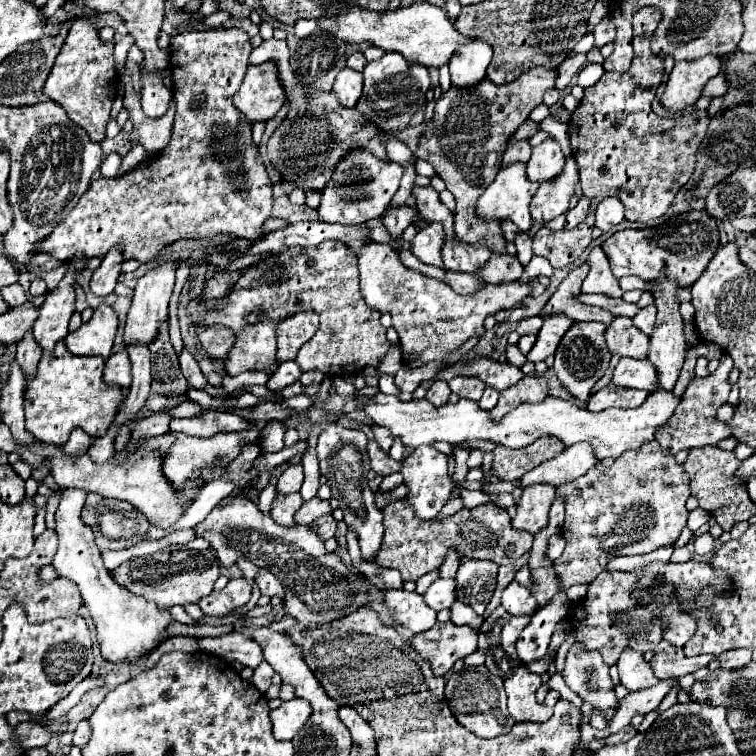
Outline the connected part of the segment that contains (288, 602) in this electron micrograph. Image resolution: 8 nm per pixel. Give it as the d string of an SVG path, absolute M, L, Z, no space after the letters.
M225 496L209 516L195 526L195 534L205 538L211 548L219 552L219 562L225 568L231 568L239 558L251 560L259 568L269 568L279 580L285 582L285 612L291 614L297 622L321 622L321 616L347 616L349 612L361 608L367 602L367 582L355 572L349 572L347 566L335 556L325 552L323 540L311 532L307 526L279 526L267 514L263 514L249 498L243 496Z

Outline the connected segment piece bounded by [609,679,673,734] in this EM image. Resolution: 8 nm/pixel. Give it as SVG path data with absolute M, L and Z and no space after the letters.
M669 679L661 681L657 686L647 688L647 690L629 692L623 700L619 700L619 706L615 708L615 714L609 720L609 730L613 734L617 734L621 728L631 724L631 718L635 714L649 714L651 710L655 710L672 687L673 679Z

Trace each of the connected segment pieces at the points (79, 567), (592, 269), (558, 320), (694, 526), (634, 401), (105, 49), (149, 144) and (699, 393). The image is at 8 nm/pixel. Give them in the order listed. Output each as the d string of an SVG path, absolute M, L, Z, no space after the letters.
M69 488L63 492L59 510L55 514L55 532L59 536L59 546L51 566L55 568L59 578L71 580L79 588L83 604L87 606L95 622L103 658L109 662L133 662L167 638L163 636L163 630L167 628L171 618L167 610L159 610L155 604L141 600L109 576L103 566L101 554L93 542L91 528L81 522L81 508L85 504L85 496L87 492L79 488Z
M599 246L589 252L587 264L589 264L589 274L583 280L581 292L587 292L587 294L595 292L595 294L611 296L611 298L619 298L623 294L621 288L619 288L617 278L609 270L607 256L605 256L605 252Z
M549 316L543 322L543 328L537 334L537 342L533 344L531 352L527 354L529 362L539 362L545 360L547 356L555 354L555 348L565 332L565 328L569 328L569 324L573 324L573 320L565 318L565 316Z
M695 508L693 512L689 512L687 528L689 528L691 532L695 532L695 530L699 530L703 524L707 524L707 522L709 522L709 512L703 510L703 508Z
M615 384L603 386L597 394L593 394L587 402L587 408L593 412L607 410L607 408L637 408L645 402L649 392L645 390L633 390L633 388L621 388Z
M75 20L49 72L49 78L43 86L43 94L53 102L61 104L63 110L71 116L71 120L85 128L93 142L101 142L105 138L105 126L109 122L117 82L119 76L113 68L113 42L101 44L95 24L87 20Z
M129 84L129 88L125 90L127 92L123 96L123 108L129 112L129 120L137 132L139 144L145 148L147 154L159 152L169 142L169 132L173 124L173 106L167 112L167 116L147 118L141 112L141 102L139 102L139 96L133 92L133 86Z
M723 354L723 358L719 360L719 368L709 374L707 378L693 378L681 398L681 408L679 412L673 412L673 416L669 418L667 424L663 424L661 428L657 428L655 432L655 440L661 444L665 454L675 456L679 450L683 448L697 448L697 446L717 446L723 438L729 438L733 428L727 422L719 422L717 410L727 402L729 398L729 372L733 368L733 360Z

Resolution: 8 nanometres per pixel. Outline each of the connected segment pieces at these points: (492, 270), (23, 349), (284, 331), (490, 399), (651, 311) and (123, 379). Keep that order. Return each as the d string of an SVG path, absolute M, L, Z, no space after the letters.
M493 254L489 258L489 262L475 272L475 276L487 284L507 284L507 282L519 280L523 276L523 272L525 272L525 268L515 256Z
M29 330L23 340L17 344L17 364L21 366L25 380L31 380L37 374L37 364L41 360L41 348L37 348L37 342L33 340L33 332Z
M299 312L295 316L289 316L281 328L279 328L279 352L277 358L279 362L285 360L295 360L297 348L301 348L301 344L305 344L313 332L317 330L317 314L313 312Z
M487 386L485 388L485 392L483 392L483 398L479 400L479 406L481 408L485 408L485 410L491 410L491 408L495 408L497 406L497 400L499 400L499 390L495 390L495 388L491 388L491 386Z
M645 306L637 312L637 316L633 318L633 324L647 336L651 336L651 330L653 330L653 324L655 324L655 306Z
M125 350L109 356L109 360L105 362L105 374L103 376L105 376L105 382L117 384L121 388L131 386L131 360L129 360Z

